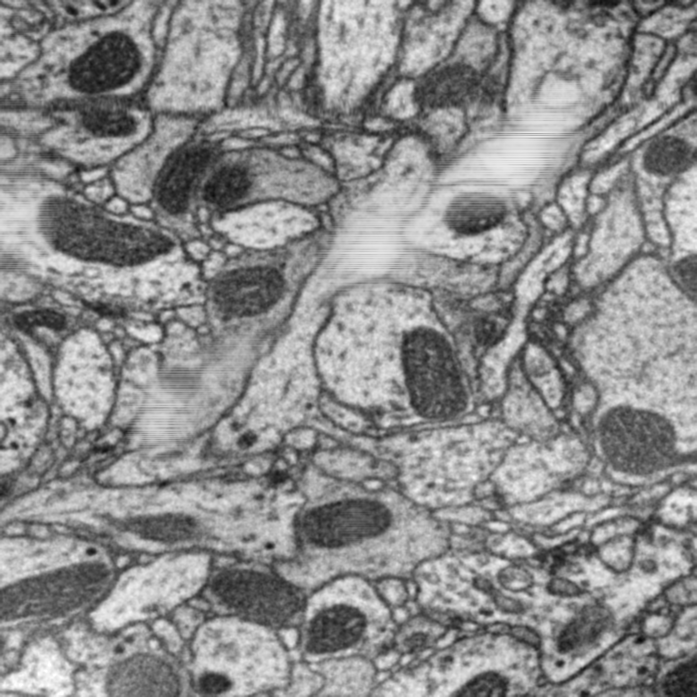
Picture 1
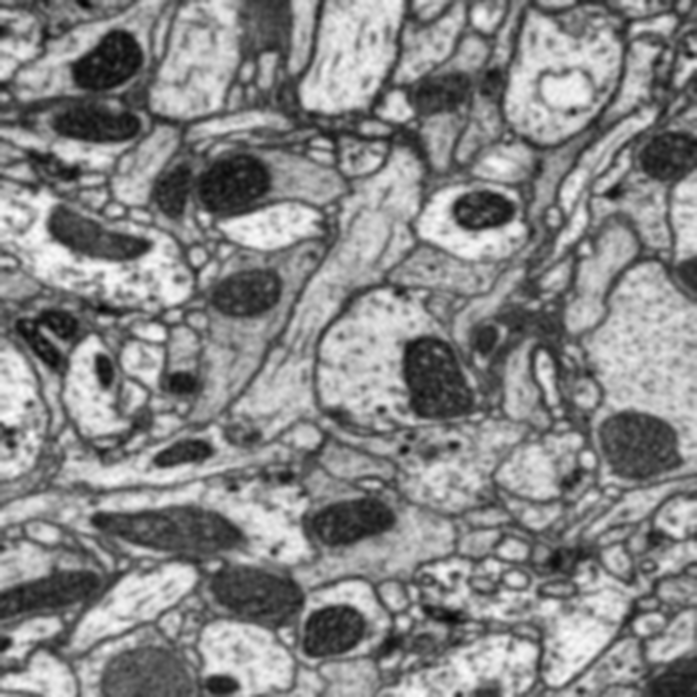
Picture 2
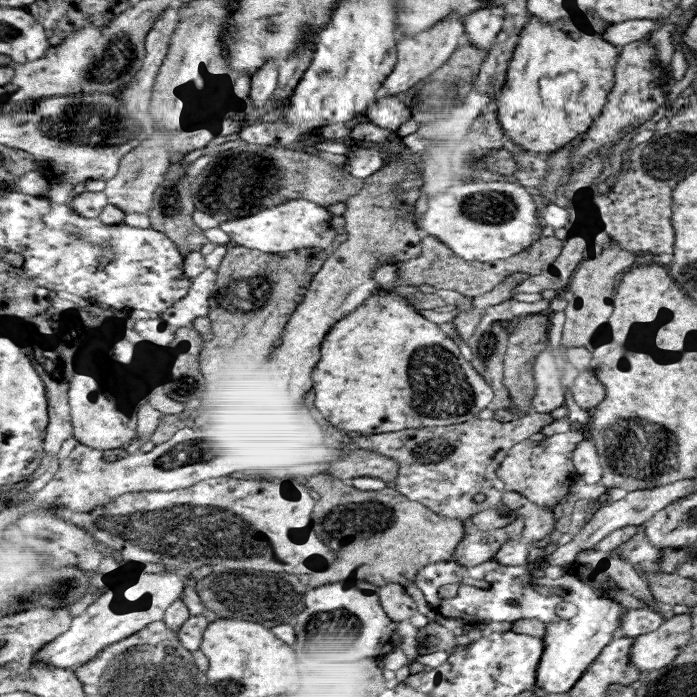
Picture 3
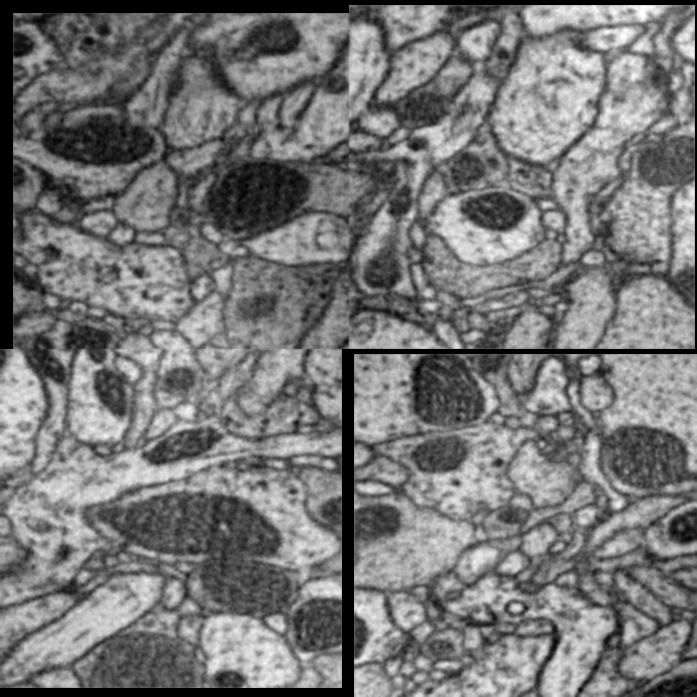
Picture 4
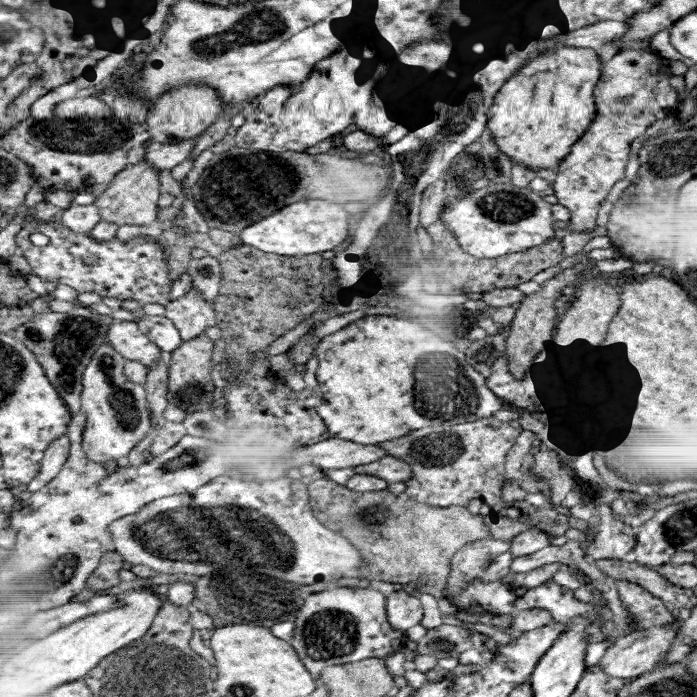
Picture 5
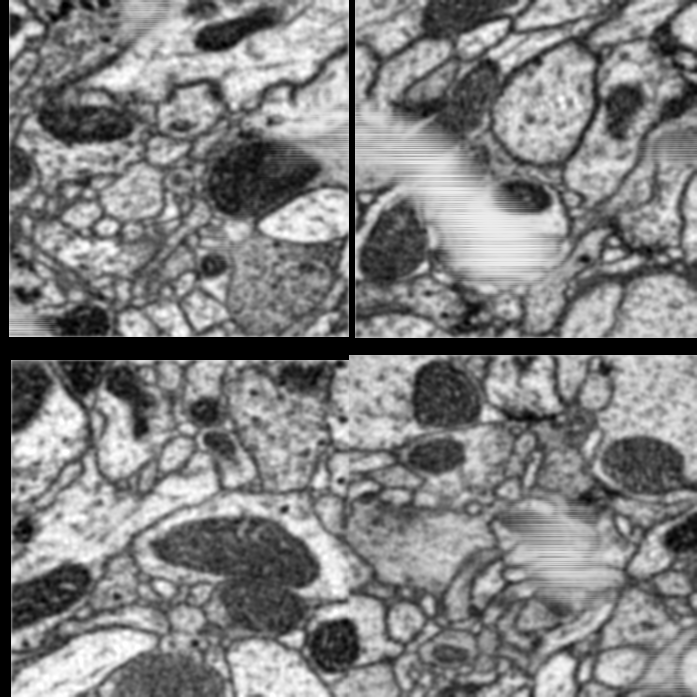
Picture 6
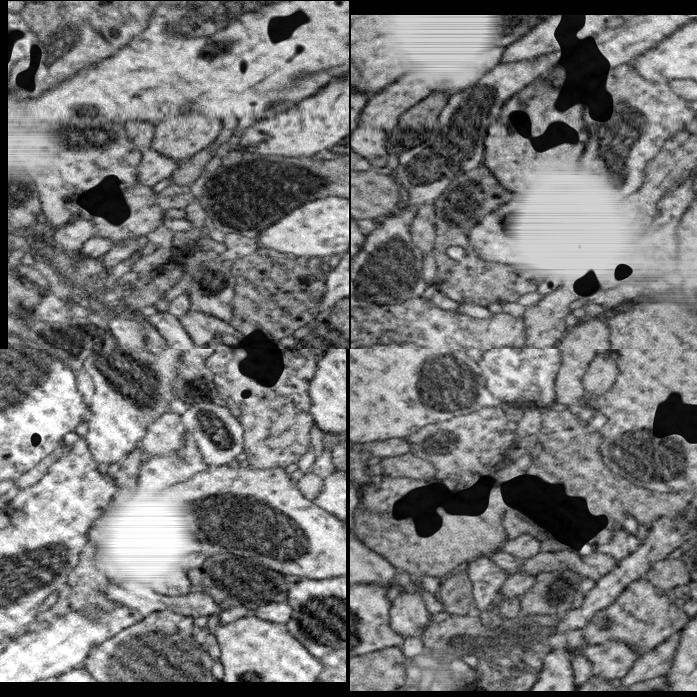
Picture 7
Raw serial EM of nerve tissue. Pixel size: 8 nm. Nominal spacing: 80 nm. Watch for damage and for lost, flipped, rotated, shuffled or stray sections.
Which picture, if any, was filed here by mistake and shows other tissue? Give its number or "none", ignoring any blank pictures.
none

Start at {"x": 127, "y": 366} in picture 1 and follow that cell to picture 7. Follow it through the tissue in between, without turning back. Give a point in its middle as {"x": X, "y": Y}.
{"x": 128, "y": 335}

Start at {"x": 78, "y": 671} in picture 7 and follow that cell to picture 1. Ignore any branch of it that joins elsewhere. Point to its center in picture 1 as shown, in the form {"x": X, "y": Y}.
{"x": 43, "y": 671}

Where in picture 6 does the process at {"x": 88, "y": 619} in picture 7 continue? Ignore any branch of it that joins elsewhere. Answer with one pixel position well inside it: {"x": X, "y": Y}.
{"x": 78, "y": 666}

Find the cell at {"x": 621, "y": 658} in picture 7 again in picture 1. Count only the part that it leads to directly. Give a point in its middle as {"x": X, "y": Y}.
{"x": 690, "y": 626}

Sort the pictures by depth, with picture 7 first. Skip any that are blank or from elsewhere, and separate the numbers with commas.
7, 6, 5, 4, 3, 2, 1

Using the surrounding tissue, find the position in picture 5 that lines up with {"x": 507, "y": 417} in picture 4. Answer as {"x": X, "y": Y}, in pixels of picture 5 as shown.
{"x": 502, "y": 412}

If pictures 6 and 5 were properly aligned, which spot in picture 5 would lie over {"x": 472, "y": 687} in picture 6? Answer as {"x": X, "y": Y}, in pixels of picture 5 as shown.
{"x": 473, "y": 681}

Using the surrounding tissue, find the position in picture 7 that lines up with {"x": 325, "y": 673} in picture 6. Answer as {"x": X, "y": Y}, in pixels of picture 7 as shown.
{"x": 311, "y": 646}

